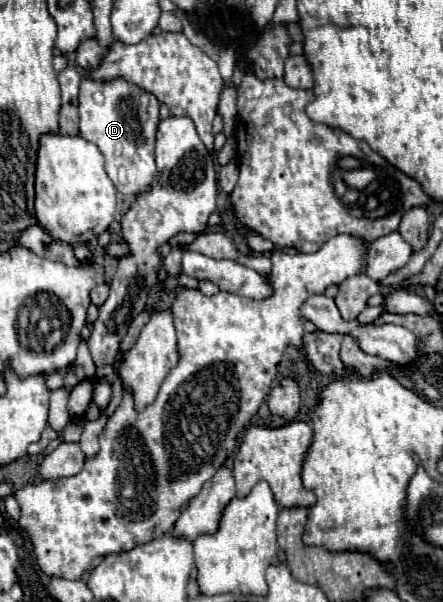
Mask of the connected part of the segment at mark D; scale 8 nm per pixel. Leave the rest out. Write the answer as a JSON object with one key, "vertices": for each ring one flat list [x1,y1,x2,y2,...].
{"vertices":[[82,80,80,86,80,136,98,146,104,156,104,170,118,192,136,196,152,186,156,176,154,136,158,128,160,102,154,94,140,90,124,80,94,82]]}

